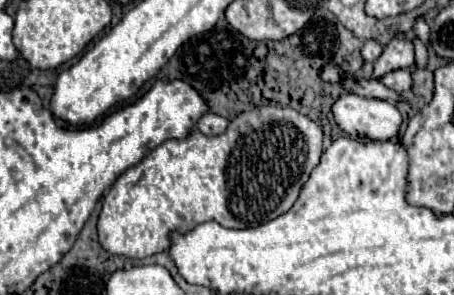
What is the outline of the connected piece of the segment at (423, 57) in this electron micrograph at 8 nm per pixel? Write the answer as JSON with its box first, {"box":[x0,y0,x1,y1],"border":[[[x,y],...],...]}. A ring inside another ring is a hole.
{"box":[413,38,427,70],"border":[[[415,38],[413,44],[415,44],[415,64],[419,70],[423,70],[427,66],[427,48],[419,38]]]}

